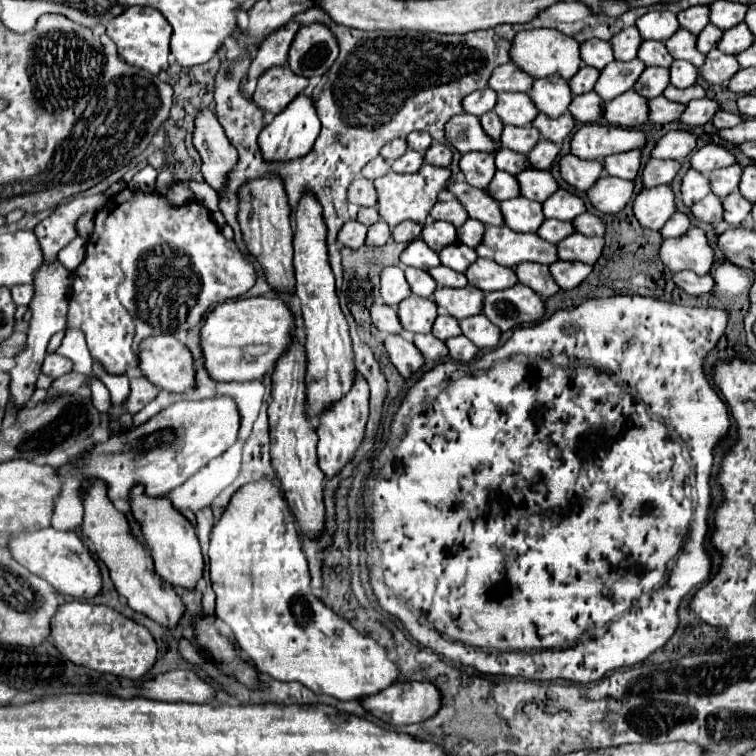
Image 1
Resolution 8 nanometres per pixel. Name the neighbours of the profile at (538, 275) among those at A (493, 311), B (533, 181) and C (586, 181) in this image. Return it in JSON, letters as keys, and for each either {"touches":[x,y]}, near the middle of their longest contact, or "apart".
{"A":{"touches":[531,289]},"B":"apart","C":"apart"}

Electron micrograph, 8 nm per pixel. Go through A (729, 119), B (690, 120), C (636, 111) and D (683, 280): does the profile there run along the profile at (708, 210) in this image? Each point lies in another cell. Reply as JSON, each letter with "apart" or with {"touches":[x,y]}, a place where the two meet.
{"A":"apart","B":"apart","C":"apart","D":"apart"}

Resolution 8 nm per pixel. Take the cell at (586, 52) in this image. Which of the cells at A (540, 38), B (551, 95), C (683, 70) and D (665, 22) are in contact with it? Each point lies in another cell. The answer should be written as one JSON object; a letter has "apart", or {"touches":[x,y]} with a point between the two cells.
{"A":{"touches":[579,54]},"B":"apart","C":"apart","D":"apart"}

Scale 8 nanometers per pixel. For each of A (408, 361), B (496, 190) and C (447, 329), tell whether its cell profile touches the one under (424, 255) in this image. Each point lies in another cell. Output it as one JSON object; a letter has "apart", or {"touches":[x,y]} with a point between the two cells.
{"A":"apart","B":"apart","C":"apart"}

